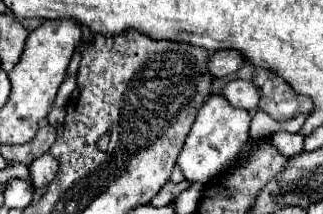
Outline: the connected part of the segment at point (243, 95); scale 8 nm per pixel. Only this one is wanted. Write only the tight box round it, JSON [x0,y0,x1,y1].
[221,80,259,112]

